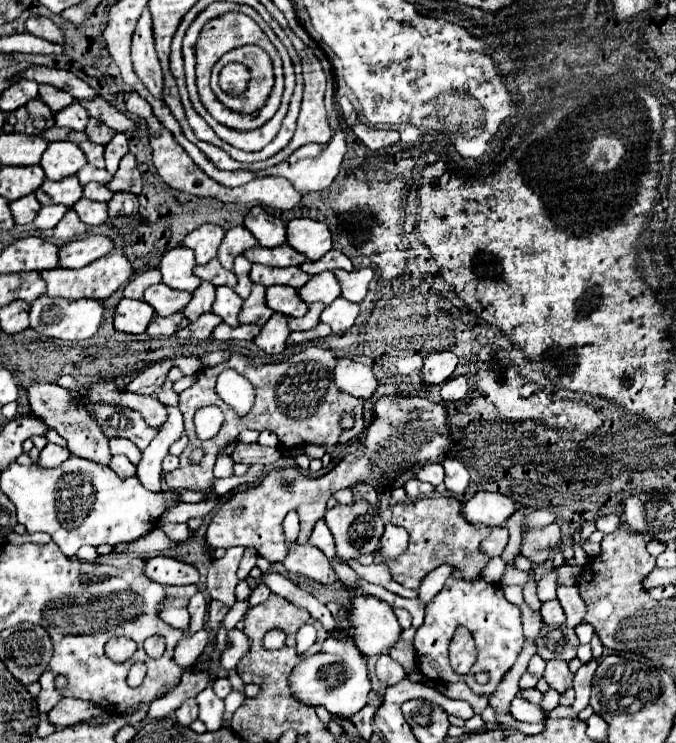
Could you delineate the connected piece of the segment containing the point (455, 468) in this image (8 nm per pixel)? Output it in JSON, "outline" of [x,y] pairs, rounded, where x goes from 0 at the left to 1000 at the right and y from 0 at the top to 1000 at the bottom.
{"outline":[[[660,616],[654,622],[654,627],[660,633],[660,643],[657,643],[660,659],[666,659],[669,665],[686,665],[686,659],[692,657],[692,649],[695,649],[695,638],[686,630],[686,624],[678,622],[675,616]]]}

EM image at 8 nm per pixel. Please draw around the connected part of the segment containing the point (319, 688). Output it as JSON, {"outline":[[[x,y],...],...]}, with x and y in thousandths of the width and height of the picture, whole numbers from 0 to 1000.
{"outline":[[[506,789],[494,797],[497,802],[497,813],[503,816],[503,824],[497,829],[497,837],[503,840],[500,848],[488,851],[482,864],[476,867],[476,875],[467,883],[459,883],[453,888],[447,888],[429,907],[429,923],[432,923],[432,934],[459,948],[459,950],[482,950],[482,956],[488,961],[497,964],[509,964],[509,966],[521,966],[530,956],[536,956],[544,948],[544,934],[547,934],[547,913],[544,913],[544,899],[541,899],[541,886],[533,880],[533,875],[527,872],[524,861],[521,861],[521,845],[509,845],[509,840],[515,837],[515,821],[521,821],[521,810],[518,805],[524,802],[521,789]]]}

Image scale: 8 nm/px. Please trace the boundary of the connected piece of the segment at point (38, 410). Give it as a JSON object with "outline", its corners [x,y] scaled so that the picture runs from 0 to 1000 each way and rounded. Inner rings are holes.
{"outline":[[[47,517],[41,522],[41,541],[47,555],[59,560],[77,579],[83,579],[101,595],[101,606],[109,614],[160,627],[160,619],[166,616],[160,606],[160,590],[151,584],[148,573],[136,565],[130,552],[118,544],[118,536],[112,528],[95,525],[86,517]]]}

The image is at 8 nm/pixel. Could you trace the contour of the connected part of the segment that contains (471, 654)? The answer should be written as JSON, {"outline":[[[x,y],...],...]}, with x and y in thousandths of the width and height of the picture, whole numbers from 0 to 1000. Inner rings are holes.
{"outline":[[[675,845],[666,864],[666,896],[678,907],[692,907],[704,891],[704,872],[698,853],[689,845]]]}

